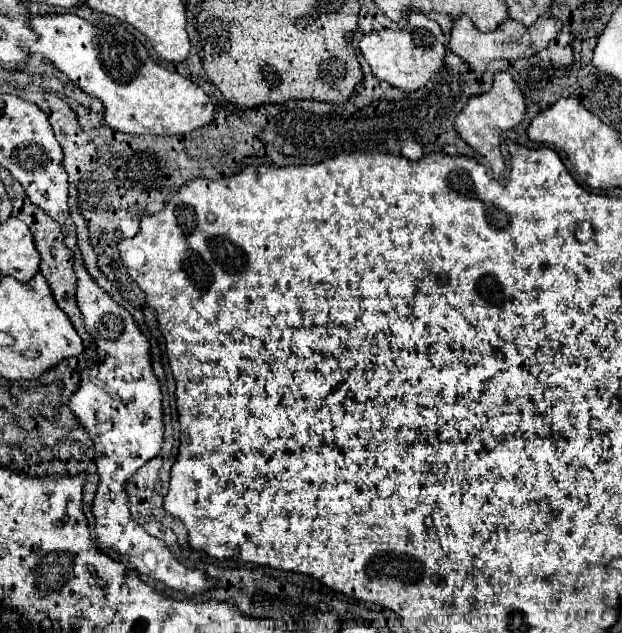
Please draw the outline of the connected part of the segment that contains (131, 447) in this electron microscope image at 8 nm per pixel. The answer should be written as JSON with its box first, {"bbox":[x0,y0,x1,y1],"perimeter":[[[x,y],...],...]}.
{"bbox":[64,225,218,599],"perimeter":[[[66,225],[64,243],[74,253],[74,271],[76,271],[76,303],[84,317],[84,327],[96,343],[96,375],[82,375],[78,389],[70,397],[70,409],[76,419],[82,423],[86,433],[96,445],[94,463],[98,467],[98,489],[92,503],[92,513],[96,517],[96,541],[104,553],[122,551],[132,567],[152,577],[166,587],[184,593],[194,599],[214,589],[218,583],[206,577],[200,569],[184,567],[174,559],[164,541],[152,537],[138,525],[130,515],[130,503],[126,485],[132,475],[152,457],[156,457],[164,443],[164,425],[162,425],[162,393],[160,383],[152,373],[150,365],[150,343],[136,327],[132,315],[118,303],[114,303],[88,275],[82,255],[76,245],[76,233]]]}

